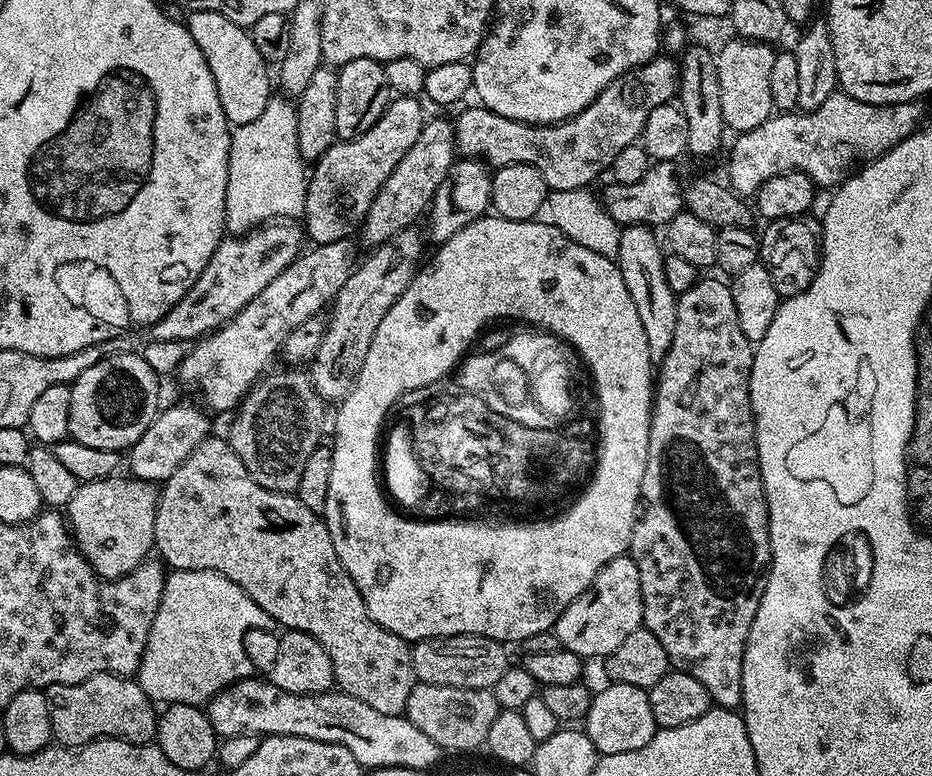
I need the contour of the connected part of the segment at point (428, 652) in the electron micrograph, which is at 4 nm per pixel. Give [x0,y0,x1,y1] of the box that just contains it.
[411,636,510,690]

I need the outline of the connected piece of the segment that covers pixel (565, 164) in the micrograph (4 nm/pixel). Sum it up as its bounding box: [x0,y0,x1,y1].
[454,55,680,192]

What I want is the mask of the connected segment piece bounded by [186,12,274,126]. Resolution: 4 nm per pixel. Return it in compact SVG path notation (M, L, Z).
M188 12L186 18L187 30L194 42L198 42L198 50L202 50L210 74L214 74L214 86L218 86L218 98L229 125L254 122L274 95L274 80L268 77L270 65L254 47L251 31L245 25L230 22L230 18L213 12Z

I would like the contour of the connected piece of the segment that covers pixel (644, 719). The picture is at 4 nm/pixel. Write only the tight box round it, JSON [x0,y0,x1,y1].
[582,683,658,756]

